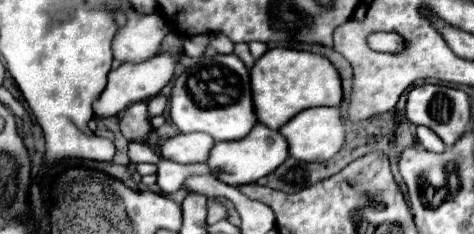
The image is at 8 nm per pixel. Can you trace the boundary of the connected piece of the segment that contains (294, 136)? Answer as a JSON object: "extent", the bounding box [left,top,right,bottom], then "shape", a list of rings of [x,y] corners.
{"extent":[280,106,346,162],"shape":[[[320,106],[320,108],[310,108],[310,110],[296,114],[288,124],[284,124],[280,128],[280,132],[284,132],[284,136],[288,136],[292,158],[308,160],[308,162],[326,162],[344,146],[344,136],[346,136],[344,124],[346,124],[346,120],[342,118],[340,108]]]}

